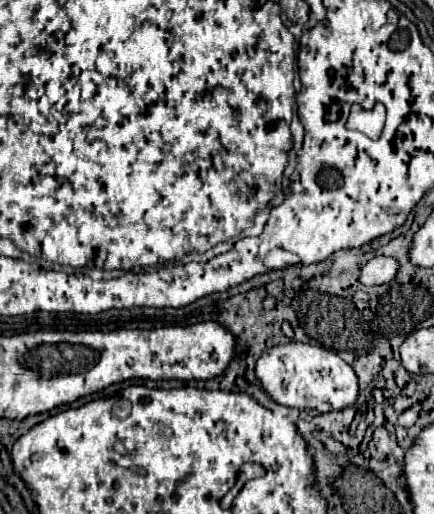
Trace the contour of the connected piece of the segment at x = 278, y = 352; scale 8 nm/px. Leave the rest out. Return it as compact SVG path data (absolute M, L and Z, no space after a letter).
M299 341L265 349L255 363L255 377L261 389L283 407L317 409L323 413L341 411L343 407L353 405L359 395L355 371L335 351Z

